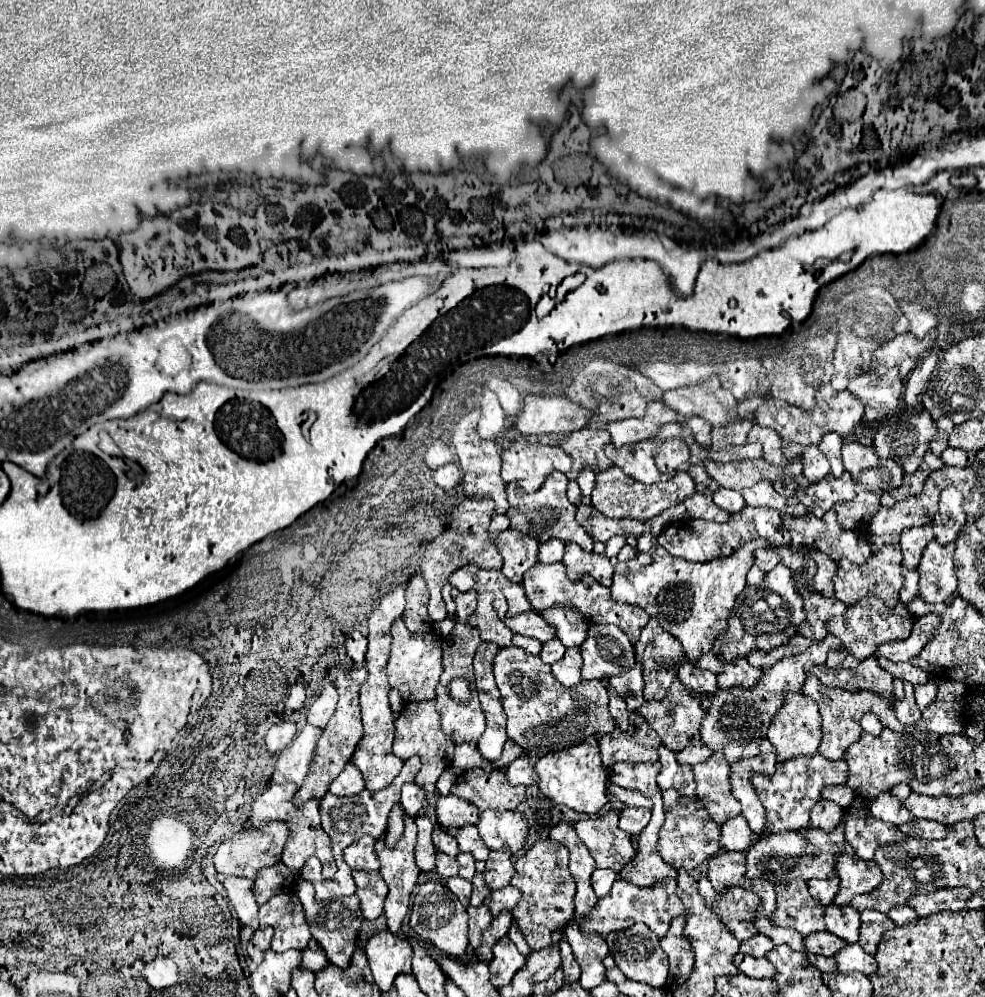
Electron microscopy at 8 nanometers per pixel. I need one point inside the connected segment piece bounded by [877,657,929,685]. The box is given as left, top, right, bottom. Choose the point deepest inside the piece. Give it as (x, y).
(906, 671)

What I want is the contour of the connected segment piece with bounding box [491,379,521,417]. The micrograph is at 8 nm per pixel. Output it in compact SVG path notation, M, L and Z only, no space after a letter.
M499 379L497 383L493 383L491 387L497 393L505 415L507 417L515 417L517 411L519 411L519 407L521 407L521 395L519 395L519 391L509 381L503 381L503 379Z

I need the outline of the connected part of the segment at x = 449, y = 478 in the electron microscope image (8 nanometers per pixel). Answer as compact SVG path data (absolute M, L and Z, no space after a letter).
M455 463L443 465L443 467L439 467L439 469L433 473L433 479L435 479L435 483L437 483L443 491L453 491L453 489L457 489L459 483L461 483L461 469L459 469Z

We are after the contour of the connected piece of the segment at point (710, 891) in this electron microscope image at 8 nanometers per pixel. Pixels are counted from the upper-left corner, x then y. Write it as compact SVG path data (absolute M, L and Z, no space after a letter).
M701 877L697 885L699 893L705 897L705 903L719 915L719 919L739 941L745 941L759 933L753 919L761 905L761 897L741 887L729 887L727 891L717 893L707 877Z

